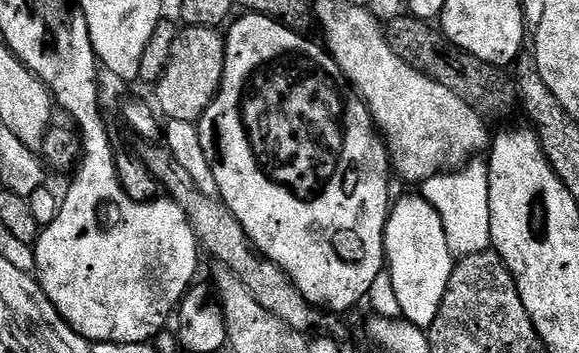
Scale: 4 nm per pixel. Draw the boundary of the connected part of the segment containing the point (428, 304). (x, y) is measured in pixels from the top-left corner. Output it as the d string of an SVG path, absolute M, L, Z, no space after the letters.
M420 194L404 196L391 205L386 220L385 248L387 267L400 301L402 316L410 324L428 330L436 320L448 288L456 258L448 247L444 226L435 208Z

